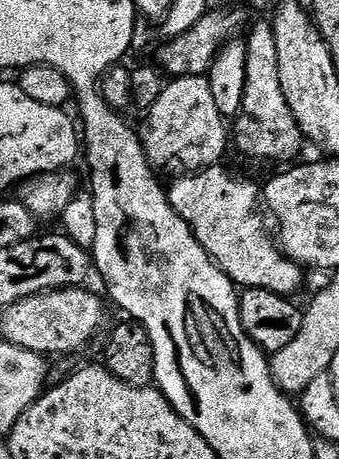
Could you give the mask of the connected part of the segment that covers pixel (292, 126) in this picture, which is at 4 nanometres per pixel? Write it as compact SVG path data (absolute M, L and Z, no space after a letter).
M270 21L267 22L259 22L255 27L252 25L250 27L249 33L246 35L245 41L247 44L247 55L245 56L245 76L246 76L246 86L245 86L245 96L243 97L243 107L241 108L241 112L239 113L238 118L234 119L233 122L233 146L240 150L241 153L244 154L245 157L248 158L251 162L287 162L283 164L291 164L296 161L295 158L299 154L299 149L302 146L305 146L305 139L303 133L299 131L299 125L297 124L297 120L293 116L293 112L289 108L289 100L285 100L285 92L281 92L281 72L277 72L277 40L275 39L275 27L272 25Z

